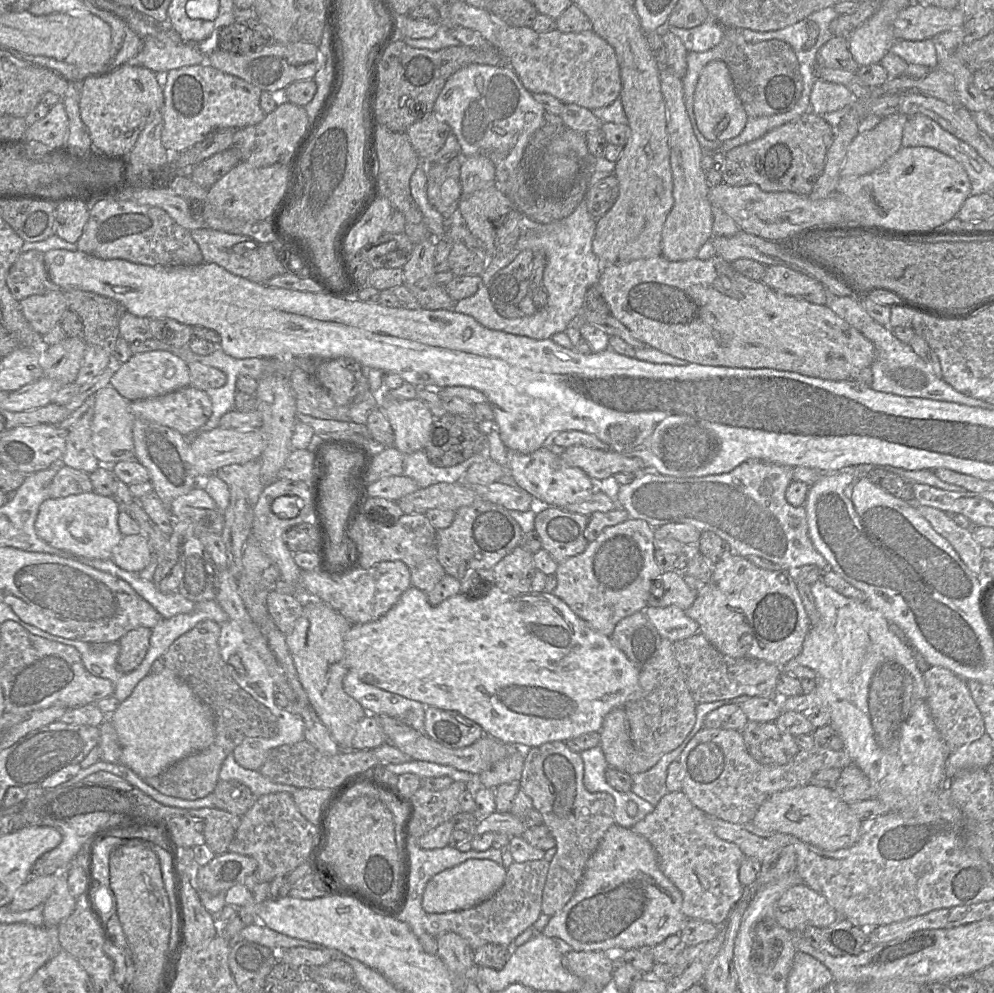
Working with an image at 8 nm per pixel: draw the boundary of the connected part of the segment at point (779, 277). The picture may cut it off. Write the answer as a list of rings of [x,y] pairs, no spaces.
[[[768,266],[761,281],[785,295],[802,298],[810,303],[825,305],[825,290],[816,279],[792,268]]]

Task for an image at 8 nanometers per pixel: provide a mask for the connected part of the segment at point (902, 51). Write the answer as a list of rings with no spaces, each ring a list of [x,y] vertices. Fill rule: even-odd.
[[[934,39],[920,41],[896,40],[890,48],[908,64],[919,64],[935,69],[940,61],[940,49]]]

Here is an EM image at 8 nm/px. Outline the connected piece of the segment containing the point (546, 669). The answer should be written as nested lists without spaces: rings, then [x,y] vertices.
[[[496,585],[489,586],[486,592],[478,594],[459,593],[437,606],[432,606],[429,603],[425,592],[411,586],[402,594],[398,602],[378,620],[352,625],[345,636],[344,650],[349,671],[357,673],[363,682],[431,707],[457,711],[462,716],[479,724],[485,735],[524,750],[539,747],[547,742],[566,742],[586,733],[599,732],[604,717],[613,709],[624,706],[637,690],[641,671],[613,643],[610,637],[589,627],[563,600],[553,593],[510,594],[503,592]]]

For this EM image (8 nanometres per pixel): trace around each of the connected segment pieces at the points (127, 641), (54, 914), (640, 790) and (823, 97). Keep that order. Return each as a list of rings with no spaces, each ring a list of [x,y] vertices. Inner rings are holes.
[[[138,627],[120,638],[117,669],[123,673],[135,670],[143,661],[149,648],[151,629]]]
[[[58,868],[53,875],[57,877],[57,883],[43,904],[44,927],[58,927],[65,918],[72,914],[78,903],[78,900],[69,892],[68,868]]]
[[[694,725],[693,729],[691,730],[691,732],[688,734],[688,736],[685,738],[685,740],[683,741],[683,743],[682,743],[678,748],[676,748],[675,750],[673,750],[673,751],[671,751],[671,752],[669,752],[669,753],[667,753],[667,754],[665,754],[665,755],[658,761],[658,763],[657,763],[656,765],[654,765],[652,768],[650,768],[648,771],[645,771],[645,772],[643,772],[643,773],[638,773],[638,774],[631,775],[631,778],[632,778],[632,780],[633,780],[633,785],[632,785],[631,791],[632,791],[633,793],[635,793],[636,795],[638,795],[640,798],[642,798],[642,799],[646,800],[647,802],[651,803],[653,806],[656,806],[656,805],[659,803],[660,799],[661,799],[662,797],[664,797],[664,796],[668,793],[668,790],[667,790],[667,787],[666,787],[666,777],[667,777],[668,766],[669,766],[673,761],[675,761],[674,756],[676,756],[676,755],[680,752],[680,750],[681,750],[683,744],[684,744],[685,742],[690,742],[690,741],[688,741],[688,737],[693,733],[694,730],[695,730],[695,725]]]
[[[816,78],[810,95],[810,112],[817,115],[835,112],[853,101],[854,95],[844,85]]]

